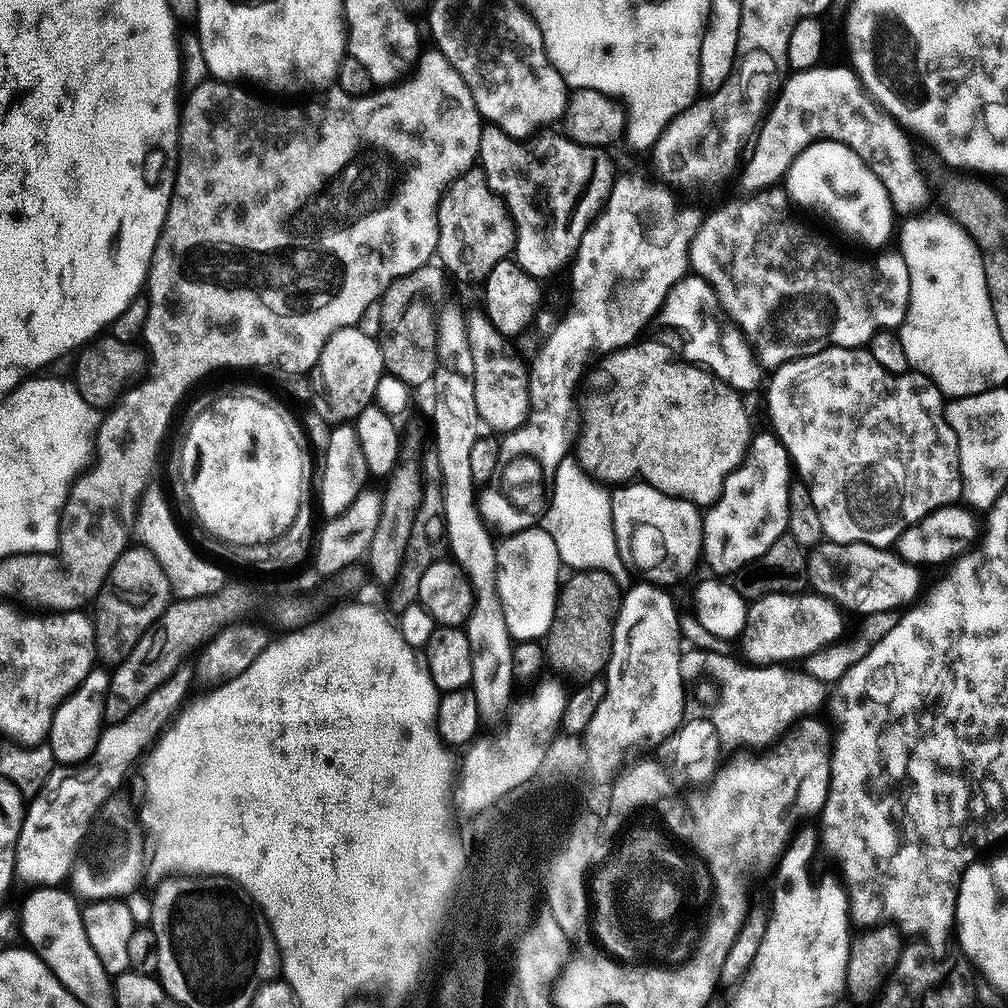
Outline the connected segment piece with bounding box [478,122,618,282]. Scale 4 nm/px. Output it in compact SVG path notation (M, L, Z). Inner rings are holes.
M488 122L480 129L479 167L516 223L514 259L526 270L526 274L535 276L541 282L547 281L547 276L554 275L559 268L567 269L572 264L583 235L605 208L611 188L618 179L616 168L603 147L577 144L559 131L552 131L556 130L545 131L548 132L545 136L533 135L529 144L523 144L523 139L504 131L497 124Z

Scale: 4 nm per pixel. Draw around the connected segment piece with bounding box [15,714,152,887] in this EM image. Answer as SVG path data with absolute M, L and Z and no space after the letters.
M136 714L126 721L111 723L100 733L99 742L90 758L91 762L84 763L68 771L65 767L56 766L52 769L47 780L37 795L27 803L23 818L22 830L19 831L15 850L15 879L31 887L55 887L61 885L69 875L77 859L78 846L83 840L92 820L99 815L107 800L111 788L109 784L121 784L127 777L128 763L136 755L138 749L149 745L148 738L152 731L146 717Z

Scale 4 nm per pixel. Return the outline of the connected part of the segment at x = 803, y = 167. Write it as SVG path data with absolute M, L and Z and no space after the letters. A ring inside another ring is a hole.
M816 140L806 150L796 155L786 173L786 190L793 205L801 204L804 208L817 208L824 216L829 216L842 231L856 240L861 240L870 247L881 249L888 239L893 239L894 209L886 186L842 142Z

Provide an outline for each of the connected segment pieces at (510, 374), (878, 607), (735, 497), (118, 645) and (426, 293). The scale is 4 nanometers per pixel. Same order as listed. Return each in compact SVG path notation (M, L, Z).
M484 310L469 311L465 322L471 357L474 360L474 399L480 423L496 434L507 434L521 428L528 420L529 365L508 349L509 341L494 327Z
M824 538L811 545L806 561L811 591L835 602L841 609L861 612L861 617L896 610L900 603L908 606L917 599L916 591L920 588L917 565L907 564L888 548L876 548L873 544L835 544Z
M768 430L761 436L753 435L744 459L726 478L720 497L703 513L702 560L708 563L709 573L731 577L751 560L766 554L778 537L787 533L789 483L790 461L784 445Z
M132 546L125 549L123 555L113 563L93 605L97 657L101 661L113 662L127 658L136 648L140 636L149 631L168 608L170 593L172 587L163 568L147 548Z
M429 262L424 267L390 282L378 303L382 310L379 342L384 359L385 373L400 379L404 384L415 386L430 381L436 374L436 313L432 304L436 286L440 282L441 269Z

